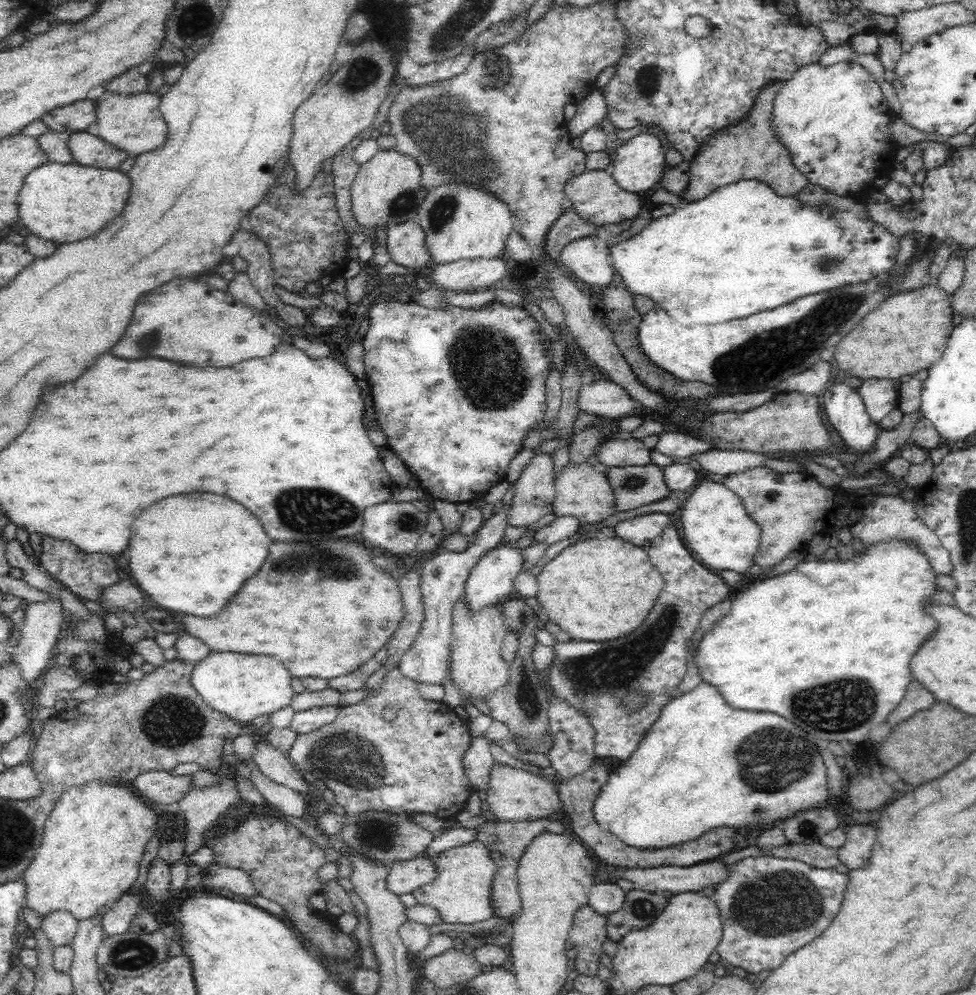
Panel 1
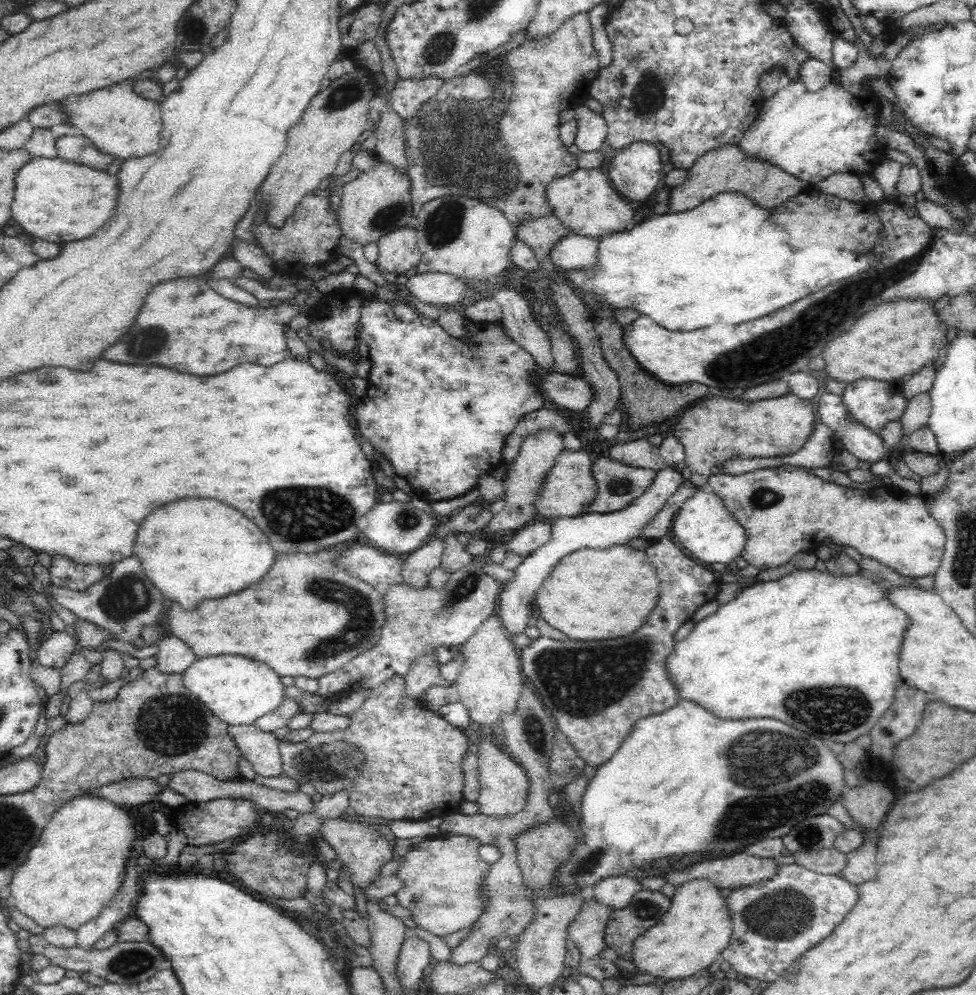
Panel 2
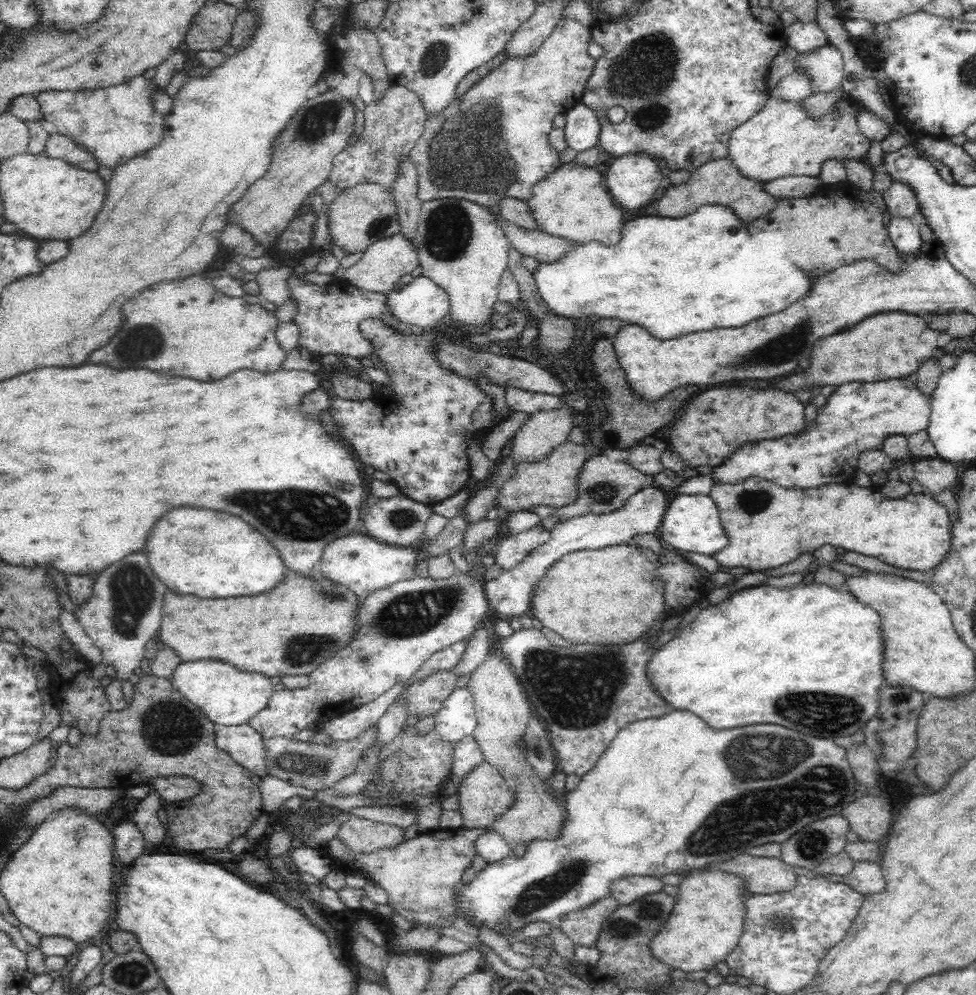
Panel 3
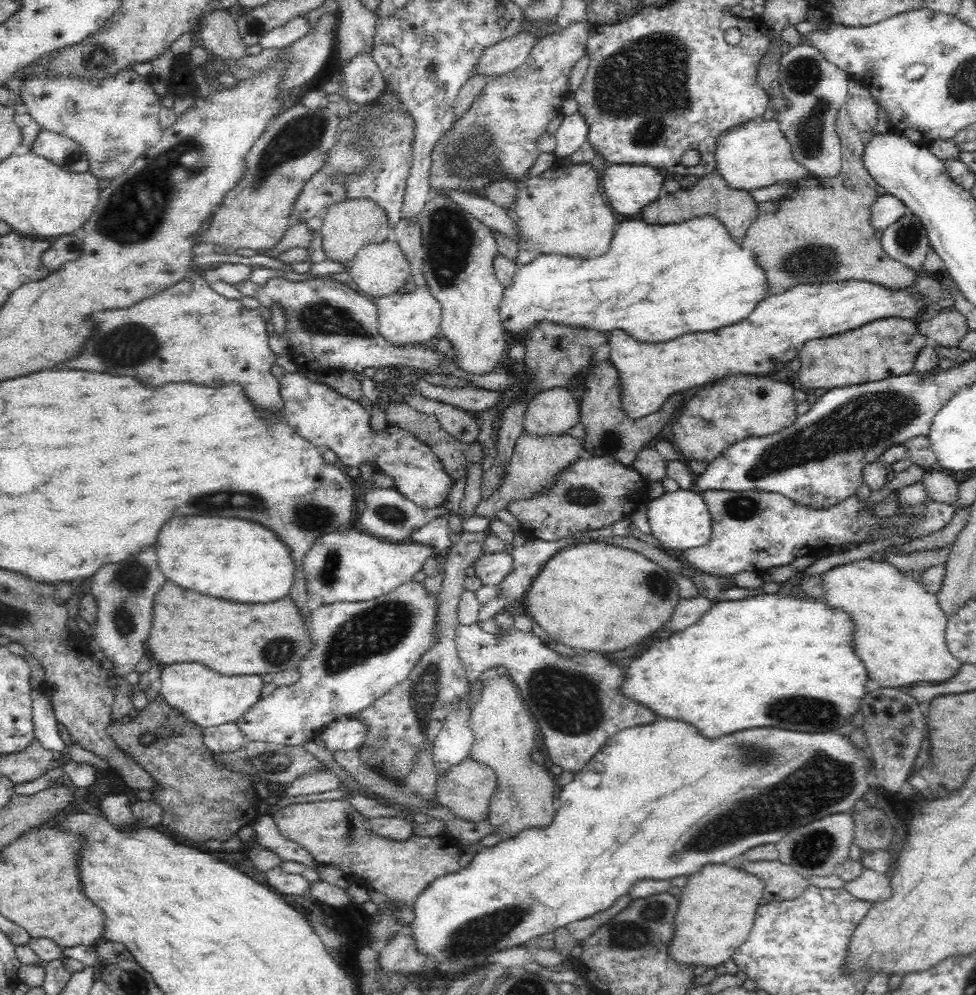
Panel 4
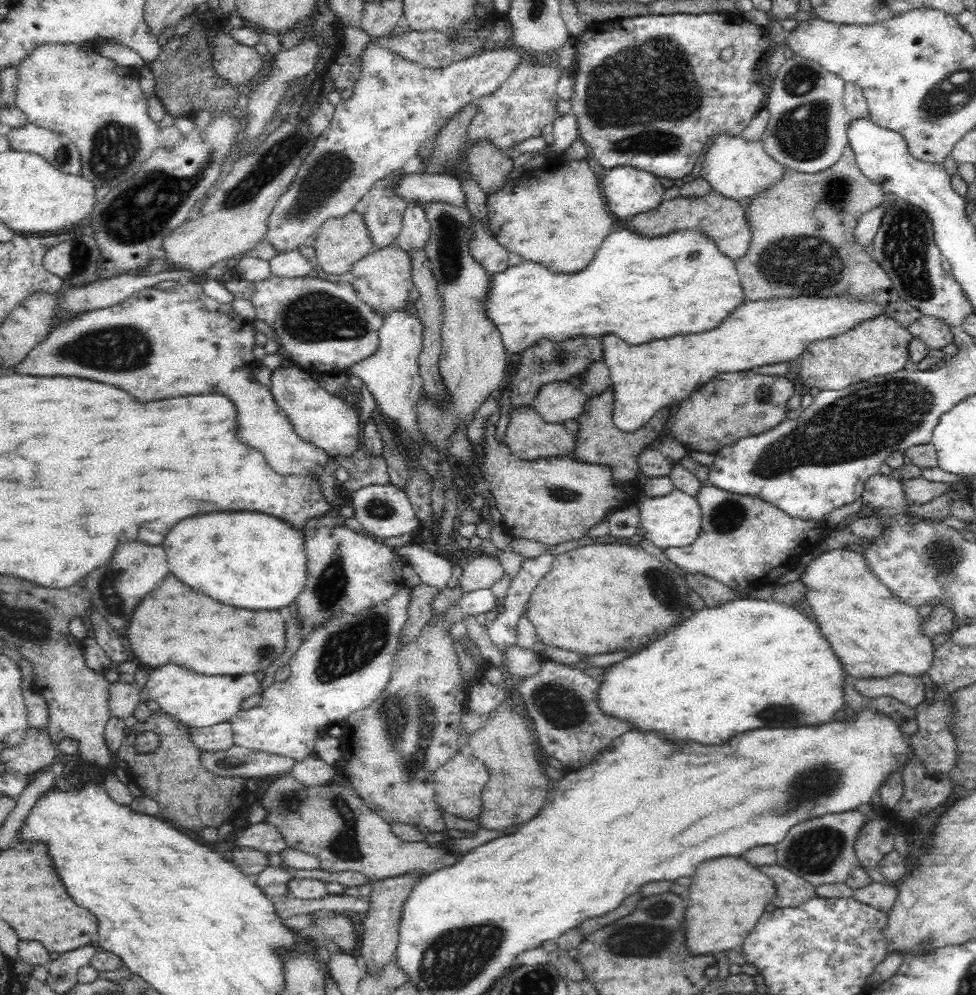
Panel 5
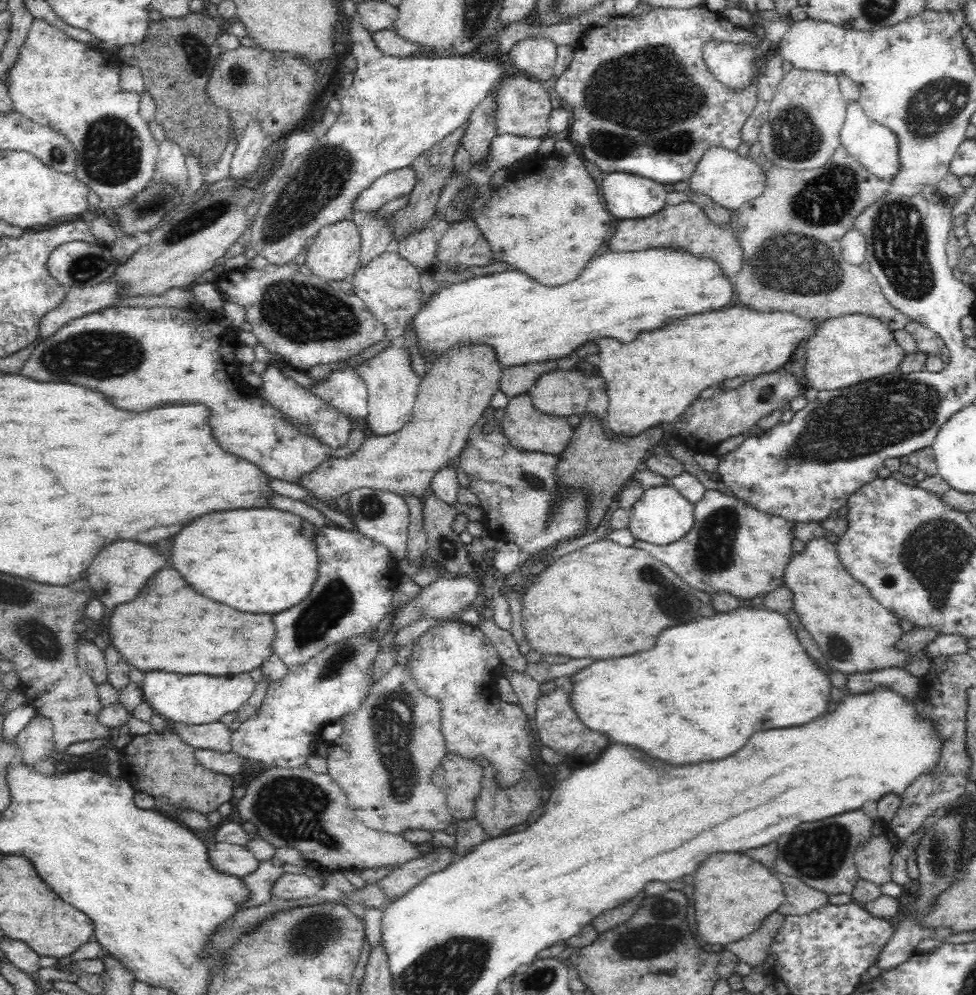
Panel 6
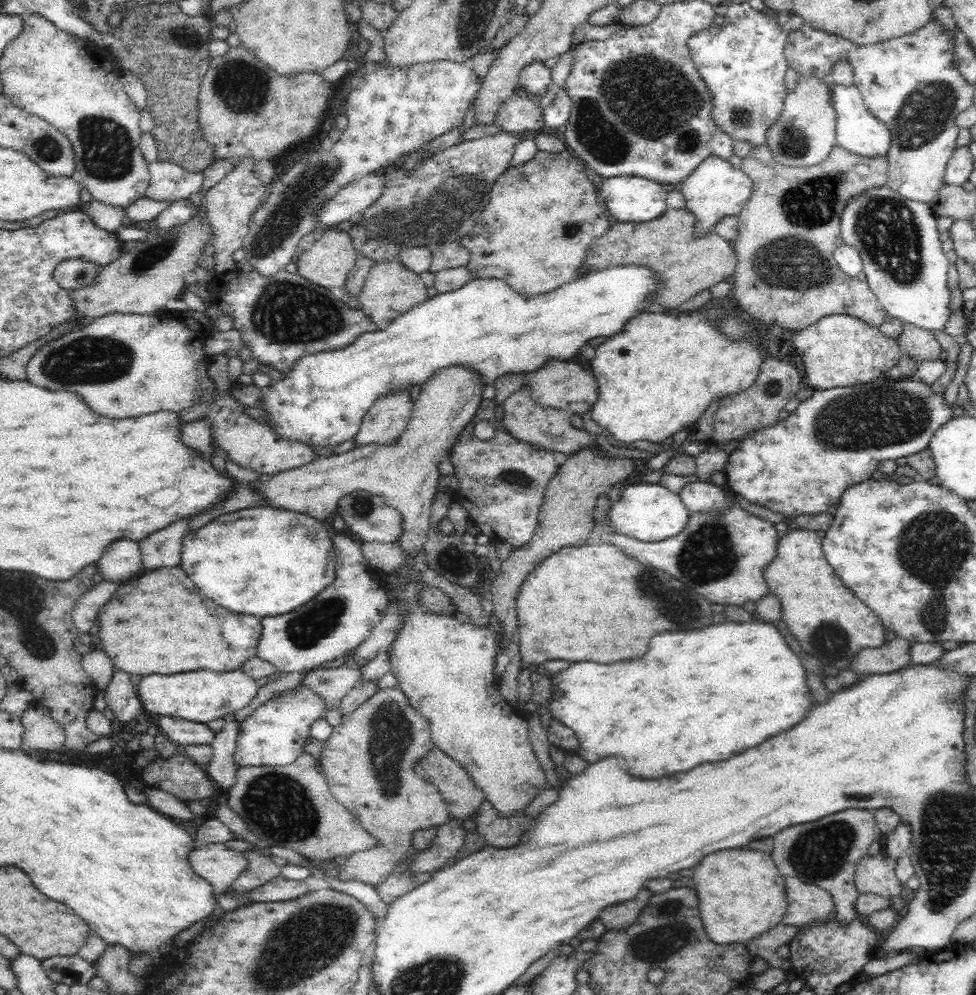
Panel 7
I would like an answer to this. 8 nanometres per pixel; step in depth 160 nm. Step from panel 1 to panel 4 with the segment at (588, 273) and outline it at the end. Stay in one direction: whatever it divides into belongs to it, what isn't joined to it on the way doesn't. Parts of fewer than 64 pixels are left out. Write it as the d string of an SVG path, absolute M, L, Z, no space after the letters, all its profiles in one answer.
M446 191L438 192L436 196L448 197L489 229L501 232L510 240L516 240L516 225L506 215L505 210L481 194L470 195L466 192Z

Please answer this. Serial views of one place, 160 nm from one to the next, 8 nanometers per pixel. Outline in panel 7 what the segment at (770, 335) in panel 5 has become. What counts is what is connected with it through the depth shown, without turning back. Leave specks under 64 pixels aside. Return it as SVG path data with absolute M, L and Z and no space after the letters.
M652 312L640 313L635 319L630 319L624 324L624 328L618 335L606 338L607 341L595 347L594 358L588 360L592 367L591 372L595 376L598 392L592 408L590 408L590 415L594 422L600 428L608 431L614 440L622 443L632 444L637 443L637 446L642 446L649 449L655 449L663 440L670 438L680 430L689 431L693 423L696 422L700 415L708 408L713 400L723 399L724 396L730 396L732 393L744 392L745 388L750 388L752 382L756 380L759 375L760 367L763 364L763 356L758 354L758 348L752 340L737 340L733 341L720 330L720 323L714 326L708 318L704 318L702 314L694 314L694 316L680 316L674 318L674 315L652 314Z

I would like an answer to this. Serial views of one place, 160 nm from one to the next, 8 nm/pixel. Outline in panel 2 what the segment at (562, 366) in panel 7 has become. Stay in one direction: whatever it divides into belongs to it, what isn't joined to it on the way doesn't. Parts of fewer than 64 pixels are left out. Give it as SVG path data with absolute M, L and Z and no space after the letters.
M551 428L530 434L520 442L520 450L518 450L516 458L507 466L507 472L502 479L506 493L505 506L502 511L493 515L488 524L480 531L492 536L500 530L519 529L534 521L538 515L534 505L535 500L539 498L538 488L542 486L548 470L554 466L557 456L564 448L563 445L563 435Z

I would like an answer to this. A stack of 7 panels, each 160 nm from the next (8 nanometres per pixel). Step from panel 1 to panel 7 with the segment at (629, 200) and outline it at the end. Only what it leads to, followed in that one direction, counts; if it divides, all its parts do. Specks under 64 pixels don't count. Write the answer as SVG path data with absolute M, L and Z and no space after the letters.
M568 149L560 153L538 151L531 160L516 166L508 166L503 174L496 179L496 182L492 184L488 193L490 200L488 200L487 208L484 208L472 230L468 234L465 234L462 239L458 240L458 243L462 247L468 249L468 262L464 264L464 267L470 271L472 279L498 279L507 281L517 293L521 293L525 297L534 297L552 292L558 286L566 284L568 280L574 280L576 274L578 274L578 268L582 268L583 266L582 260L584 260L584 254L586 254L592 240L599 239L611 226L609 221L606 220L606 216L604 216L602 206L598 204L598 186L592 182L588 182L582 166L576 162L576 157Z

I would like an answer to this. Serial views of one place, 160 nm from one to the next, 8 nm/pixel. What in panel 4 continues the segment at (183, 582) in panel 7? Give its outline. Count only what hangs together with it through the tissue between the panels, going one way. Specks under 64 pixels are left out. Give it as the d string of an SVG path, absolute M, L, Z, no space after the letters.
M166 580L156 592L152 608L152 627L144 646L148 658L158 666L176 662L200 662L208 664L208 668L216 668L216 672L222 676L260 676L268 672L296 669L312 648L311 634L307 632L308 618L303 617L290 597L282 597L282 600L272 604L234 604L228 600L202 596L198 592L188 592Z

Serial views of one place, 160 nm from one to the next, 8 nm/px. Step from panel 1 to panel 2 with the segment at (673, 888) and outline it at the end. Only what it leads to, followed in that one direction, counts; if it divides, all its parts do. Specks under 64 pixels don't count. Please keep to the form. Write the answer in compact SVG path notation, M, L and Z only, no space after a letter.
M745 850L727 857L726 860L702 862L692 866L690 870L669 872L665 876L667 882L678 887L688 880L708 878L717 887L741 889L747 885L755 885L759 880L776 876L779 866L774 859L755 857Z

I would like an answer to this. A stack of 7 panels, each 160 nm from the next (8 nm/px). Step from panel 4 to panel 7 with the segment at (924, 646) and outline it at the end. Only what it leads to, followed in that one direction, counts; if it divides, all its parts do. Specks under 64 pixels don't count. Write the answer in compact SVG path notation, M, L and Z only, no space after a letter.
M800 528L787 530L779 537L776 551L775 560L772 560L764 574L764 581L767 582L769 595L780 599L780 621L788 624L790 634L798 640L800 648L806 654L812 654L822 665L829 664L843 670L850 664L850 660L859 654L861 648L876 648L884 643L886 629L872 609L858 600L855 594L848 590L843 582L840 582L839 576L833 572L822 554L821 538L816 531Z

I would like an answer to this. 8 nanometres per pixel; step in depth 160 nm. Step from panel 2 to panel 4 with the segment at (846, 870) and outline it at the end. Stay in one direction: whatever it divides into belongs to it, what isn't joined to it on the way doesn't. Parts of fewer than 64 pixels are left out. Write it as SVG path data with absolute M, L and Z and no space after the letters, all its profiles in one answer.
M863 869L856 880L845 882L844 888L857 899L872 903L888 900L892 896L888 875L870 869Z

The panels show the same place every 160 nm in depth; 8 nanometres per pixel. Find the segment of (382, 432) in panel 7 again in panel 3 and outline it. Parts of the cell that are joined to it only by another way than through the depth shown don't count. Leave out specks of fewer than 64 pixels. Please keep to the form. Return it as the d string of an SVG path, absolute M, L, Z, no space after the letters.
M416 272L412 283L403 285L398 291L390 291L387 294L386 303L390 305L390 311L396 319L404 324L414 325L427 331L445 328L450 310L447 292L439 285L434 284L432 279L419 272Z

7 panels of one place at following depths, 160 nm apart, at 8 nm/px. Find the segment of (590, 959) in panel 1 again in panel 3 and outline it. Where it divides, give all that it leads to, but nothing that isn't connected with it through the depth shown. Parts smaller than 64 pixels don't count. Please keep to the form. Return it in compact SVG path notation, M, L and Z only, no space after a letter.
M612 896L604 897L586 908L564 915L560 927L575 945L594 947L603 922L620 905Z

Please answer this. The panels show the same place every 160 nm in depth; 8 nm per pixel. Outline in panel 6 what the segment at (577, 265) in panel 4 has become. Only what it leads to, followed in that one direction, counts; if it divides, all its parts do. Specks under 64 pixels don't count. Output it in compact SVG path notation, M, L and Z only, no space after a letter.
M641 249L636 252L606 252L602 256L596 256L582 272L576 280L567 282L566 284L550 288L547 285L541 285L539 281L535 281L524 273L514 269L507 269L504 272L499 272L488 276L477 276L468 279L466 282L451 284L448 288L439 288L430 300L421 305L420 310L416 312L408 325L412 325L412 330L416 337L416 346L419 349L419 354L425 362L433 363L442 354L448 352L453 346L474 344L491 345L492 351L495 353L496 361L499 362L500 368L511 367L514 365L525 365L537 362L546 362L562 358L570 357L574 352L578 351L585 342L593 341L594 339L615 338L624 344L632 342L640 332L654 331L656 328L666 326L668 322L674 322L675 319L683 318L688 315L703 314L704 312L718 311L723 309L734 296L734 287L730 279L723 275L722 269L716 261L709 257L695 257L692 253L682 249Z

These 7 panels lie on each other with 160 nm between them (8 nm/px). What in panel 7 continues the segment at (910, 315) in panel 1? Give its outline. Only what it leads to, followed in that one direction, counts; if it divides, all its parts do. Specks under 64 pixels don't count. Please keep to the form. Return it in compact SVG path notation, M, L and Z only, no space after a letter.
M850 315L825 316L795 331L790 341L803 362L810 386L815 390L866 384L869 380L884 376L889 368L898 364L902 356L895 338L886 336L879 328Z

